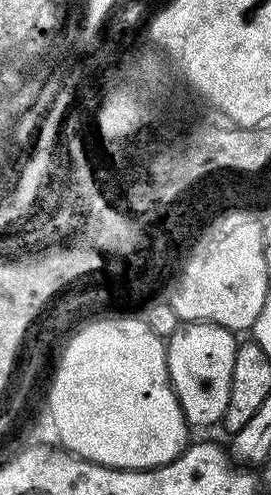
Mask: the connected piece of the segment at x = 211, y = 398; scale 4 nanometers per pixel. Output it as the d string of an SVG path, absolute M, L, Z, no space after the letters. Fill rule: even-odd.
M186 322L170 335L165 346L170 385L178 395L187 425L217 425L228 410L228 394L232 394L232 362L238 349L235 333L215 324Z

